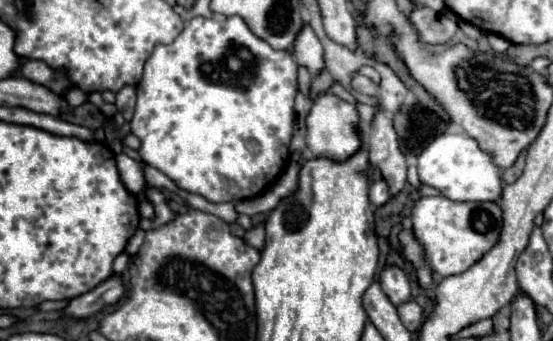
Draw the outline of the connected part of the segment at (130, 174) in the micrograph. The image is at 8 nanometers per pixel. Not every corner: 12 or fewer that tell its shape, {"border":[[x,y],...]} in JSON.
{"border":[[116,157],[120,179],[130,193],[144,189],[144,163]]}

